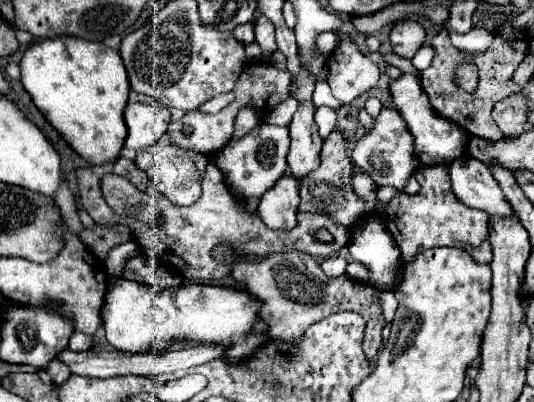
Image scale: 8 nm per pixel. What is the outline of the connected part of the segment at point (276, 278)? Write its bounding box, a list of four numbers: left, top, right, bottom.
[213,245,385,359]

